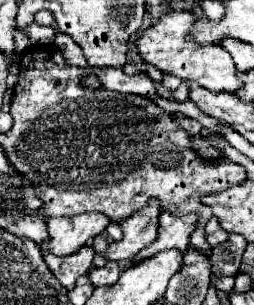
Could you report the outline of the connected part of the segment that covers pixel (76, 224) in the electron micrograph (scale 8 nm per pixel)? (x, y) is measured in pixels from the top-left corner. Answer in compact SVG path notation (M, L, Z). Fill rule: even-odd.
M81 213L75 217L47 219L49 239L39 247L43 253L49 251L59 257L73 255L75 251L79 251L79 247L87 245L91 237L101 235L109 223L111 221L107 221L107 215L103 213Z

